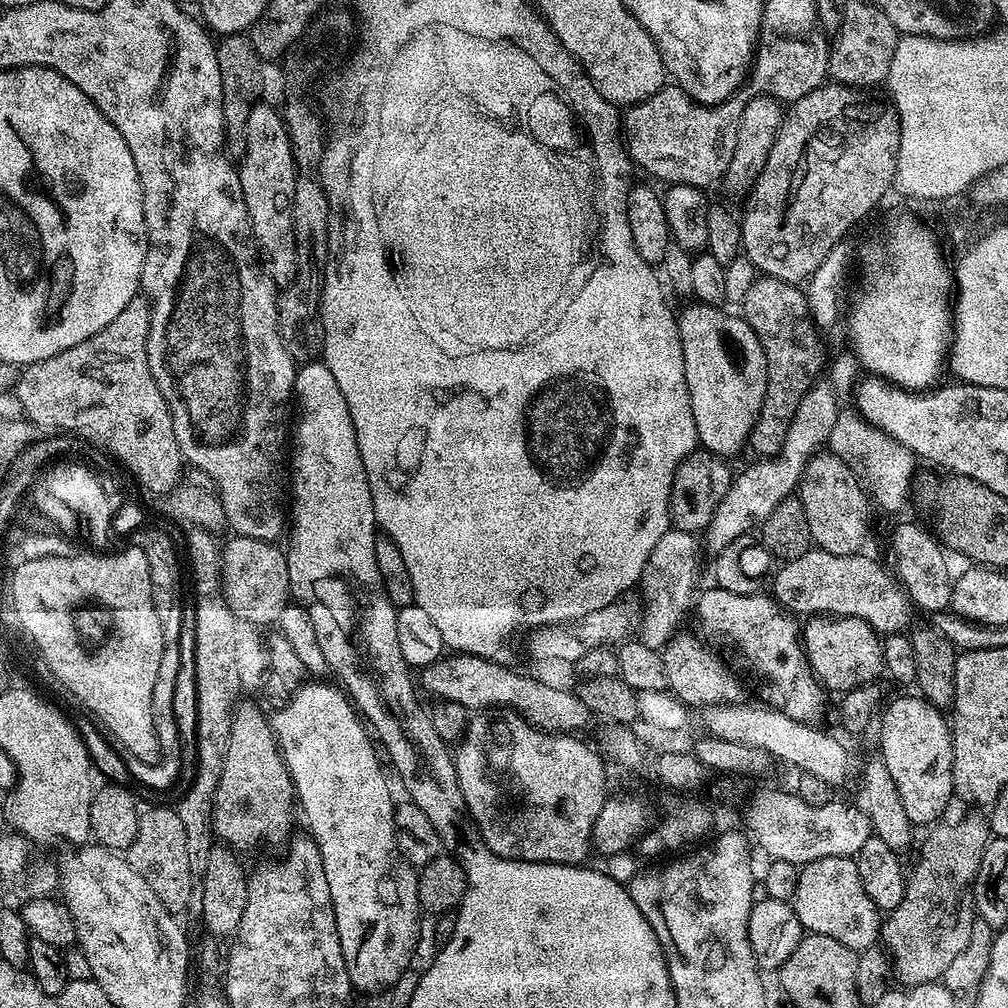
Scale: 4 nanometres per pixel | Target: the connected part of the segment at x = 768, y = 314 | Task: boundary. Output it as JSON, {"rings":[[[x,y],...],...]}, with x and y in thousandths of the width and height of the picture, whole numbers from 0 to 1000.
{"rings":[[[754,272],[749,276],[738,290],[736,313],[760,351],[762,374],[756,407],[746,424],[744,444],[751,448],[751,453],[765,454],[773,452],[796,395],[807,388],[806,373],[818,368],[819,356],[817,337],[813,334],[816,332],[806,316],[801,293],[791,283],[767,274]]]}

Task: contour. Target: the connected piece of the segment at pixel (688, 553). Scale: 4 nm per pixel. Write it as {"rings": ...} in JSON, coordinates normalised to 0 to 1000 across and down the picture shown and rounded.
{"rings":[[[664,523],[663,528],[653,534],[653,542],[645,546],[645,554],[641,554],[641,562],[633,580],[633,588],[639,594],[639,604],[635,611],[633,607],[633,634],[641,641],[658,644],[672,630],[679,610],[688,602],[688,588],[691,586],[690,570],[694,567],[694,544],[690,541],[690,536],[688,529]]]}

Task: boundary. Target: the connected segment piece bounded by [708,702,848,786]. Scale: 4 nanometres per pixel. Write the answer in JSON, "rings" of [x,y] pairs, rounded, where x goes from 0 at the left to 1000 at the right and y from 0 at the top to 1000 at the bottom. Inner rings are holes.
{"rings":[[[723,696],[721,698],[713,698],[710,701],[707,701],[705,703],[706,706],[702,710],[703,714],[703,722],[702,723],[707,729],[710,729],[710,731],[714,734],[719,734],[720,736],[732,736],[733,738],[743,738],[744,740],[748,740],[749,742],[755,742],[756,744],[760,744],[763,746],[763,748],[766,749],[771,755],[774,754],[778,758],[787,758],[788,761],[790,761],[790,764],[793,764],[794,766],[803,766],[804,768],[808,768],[811,772],[815,772],[815,775],[826,779],[826,780],[832,780],[833,777],[836,776],[837,773],[841,770],[841,746],[839,743],[836,742],[835,739],[832,738],[831,735],[828,734],[827,731],[824,730],[821,726],[816,726],[815,723],[810,722],[813,720],[807,720],[805,717],[797,718],[796,716],[788,716],[788,712],[780,712],[780,708],[776,708],[772,705],[772,703],[767,702],[765,700],[759,700],[757,697],[754,698],[734,698],[735,696]]]}

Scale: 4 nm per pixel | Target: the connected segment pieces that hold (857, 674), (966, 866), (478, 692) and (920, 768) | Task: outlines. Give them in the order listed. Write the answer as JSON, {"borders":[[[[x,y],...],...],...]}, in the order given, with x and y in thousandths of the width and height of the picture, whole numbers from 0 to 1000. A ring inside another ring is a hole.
{"borders":[[[[820,609],[803,610],[796,623],[796,638],[798,648],[802,651],[802,656],[806,662],[807,670],[822,688],[831,687],[838,688],[868,676],[874,670],[877,662],[877,645],[875,635],[871,628],[859,616],[851,612],[828,611]]],[[[975,809],[972,810],[956,810],[953,813],[948,813],[945,817],[937,817],[933,815],[924,822],[925,825],[917,833],[917,838],[913,841],[913,850],[909,853],[909,862],[904,863],[900,870],[897,879],[897,893],[891,895],[891,899],[885,905],[880,906],[875,913],[875,937],[879,941],[885,958],[890,969],[894,968],[898,972],[898,977],[904,978],[907,976],[923,976],[932,973],[937,967],[938,958],[942,958],[942,954],[946,954],[946,950],[950,950],[950,946],[954,946],[954,942],[958,942],[958,935],[962,935],[962,923],[964,922],[964,915],[966,912],[966,898],[962,892],[964,884],[964,876],[968,873],[970,867],[970,859],[974,859],[974,847],[978,843],[980,834],[982,832],[982,822],[980,820],[979,813]]],[[[444,649],[420,664],[416,668],[415,679],[420,686],[422,683],[427,689],[433,690],[429,692],[445,698],[457,698],[465,704],[479,704],[487,700],[506,702],[542,726],[571,728],[575,720],[585,712],[583,699],[576,691],[574,694],[569,688],[563,687],[559,682],[549,685],[531,670],[519,671],[500,659],[492,658],[496,657],[479,651]]],[[[912,688],[893,690],[886,698],[885,696],[886,694],[875,706],[877,714],[872,745],[877,745],[875,747],[876,756],[882,762],[887,776],[890,777],[895,798],[898,800],[899,808],[902,809],[906,818],[928,818],[936,811],[933,809],[939,804],[940,797],[945,797],[946,794],[944,785],[944,724],[941,715],[934,703],[927,701],[925,697]]]]}

